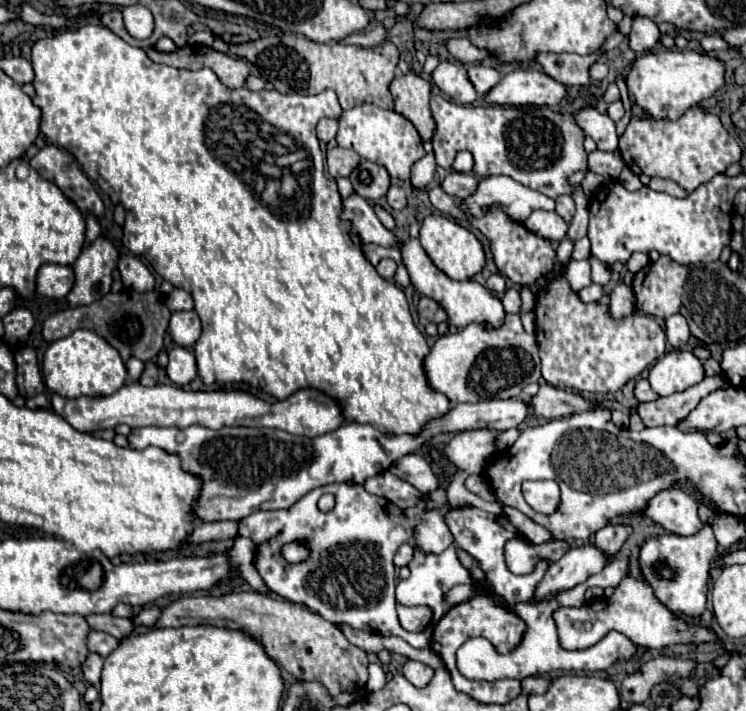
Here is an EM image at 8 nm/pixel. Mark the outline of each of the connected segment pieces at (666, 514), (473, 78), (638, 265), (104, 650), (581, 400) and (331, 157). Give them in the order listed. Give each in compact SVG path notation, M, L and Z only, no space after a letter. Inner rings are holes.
M667 489L665 493L657 493L657 497L649 501L643 515L651 517L653 523L661 525L665 531L683 537L693 535L703 527L697 517L697 501L681 489Z
M473 65L473 67L469 67L467 69L467 75L469 75L469 81L473 83L473 87L475 87L475 91L479 93L479 95L485 95L489 89L493 89L493 85L497 85L497 81L501 79L501 73L495 69L495 67L491 67L491 65Z
M633 253L633 257L627 261L627 269L629 269L631 273L637 273L637 271L641 271L647 263L649 263L649 259L647 259L645 253Z
M89 631L89 635L87 635L87 649L93 653L99 653L101 657L107 657L117 645L119 645L119 641L115 637L109 637L107 633Z
M541 383L537 395L533 395L527 401L527 405L529 405L531 415L545 417L545 419L557 419L557 417L581 413L581 409L595 407L595 403L589 403L583 395L557 389L549 383Z
M333 147L327 153L327 171L331 177L349 177L351 171L359 165L361 157L353 149L343 149L343 147Z

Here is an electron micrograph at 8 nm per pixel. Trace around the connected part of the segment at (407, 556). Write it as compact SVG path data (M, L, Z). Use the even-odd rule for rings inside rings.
M403 543L395 553L395 565L405 567L411 561L411 557L413 557L413 547L409 543Z

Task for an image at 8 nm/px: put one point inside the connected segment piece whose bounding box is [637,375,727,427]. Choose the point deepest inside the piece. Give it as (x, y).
(666, 410)

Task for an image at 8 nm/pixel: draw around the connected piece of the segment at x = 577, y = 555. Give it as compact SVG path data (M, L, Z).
M585 543L569 549L565 557L549 565L541 585L537 585L535 601L553 597L557 589L571 589L573 585L583 583L587 577L601 573L609 561L611 561L611 555L607 555L593 543Z

